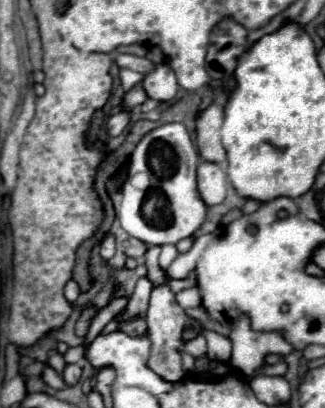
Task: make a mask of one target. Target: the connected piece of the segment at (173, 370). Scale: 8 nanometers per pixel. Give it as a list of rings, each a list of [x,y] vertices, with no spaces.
[[[148,246],[146,254],[144,254],[144,264],[146,264],[146,270],[148,270],[146,278],[152,282],[152,294],[150,294],[150,302],[148,302],[148,310],[146,310],[146,322],[148,322],[150,340],[152,340],[152,354],[150,354],[148,366],[156,374],[160,374],[162,378],[166,378],[170,382],[178,382],[178,380],[184,378],[182,352],[186,350],[194,358],[200,358],[200,356],[204,356],[207,353],[207,341],[204,336],[196,336],[190,342],[182,340],[182,332],[184,332],[184,308],[176,302],[174,292],[168,286],[168,274],[158,264],[158,256],[160,256],[160,246]]]

